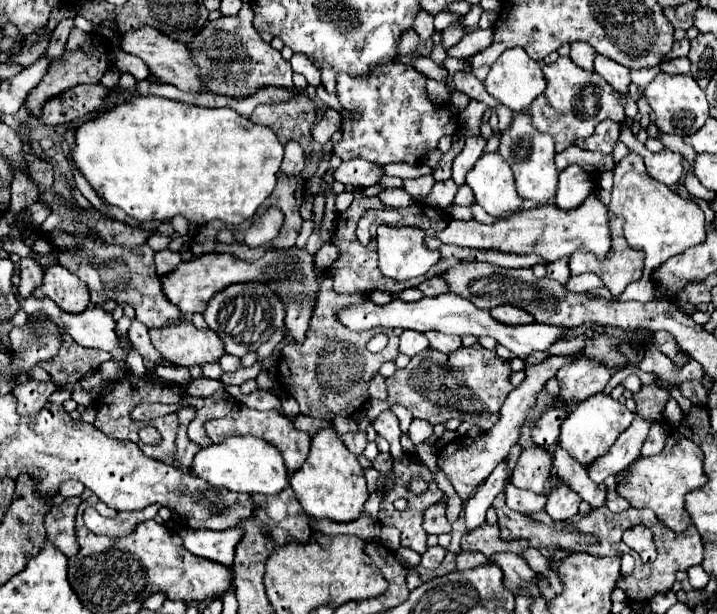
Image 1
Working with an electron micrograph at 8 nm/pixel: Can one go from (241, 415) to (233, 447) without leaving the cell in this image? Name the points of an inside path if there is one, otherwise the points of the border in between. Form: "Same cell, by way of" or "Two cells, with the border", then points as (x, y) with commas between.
Two cells, with the border (211, 443), (221, 444), (232, 436), (247, 435), (267, 440), (281, 450), (290, 476)

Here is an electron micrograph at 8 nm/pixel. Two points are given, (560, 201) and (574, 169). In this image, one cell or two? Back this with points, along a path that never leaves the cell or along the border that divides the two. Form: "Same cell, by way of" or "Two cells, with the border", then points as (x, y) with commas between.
Same cell, by way of (564, 185)

